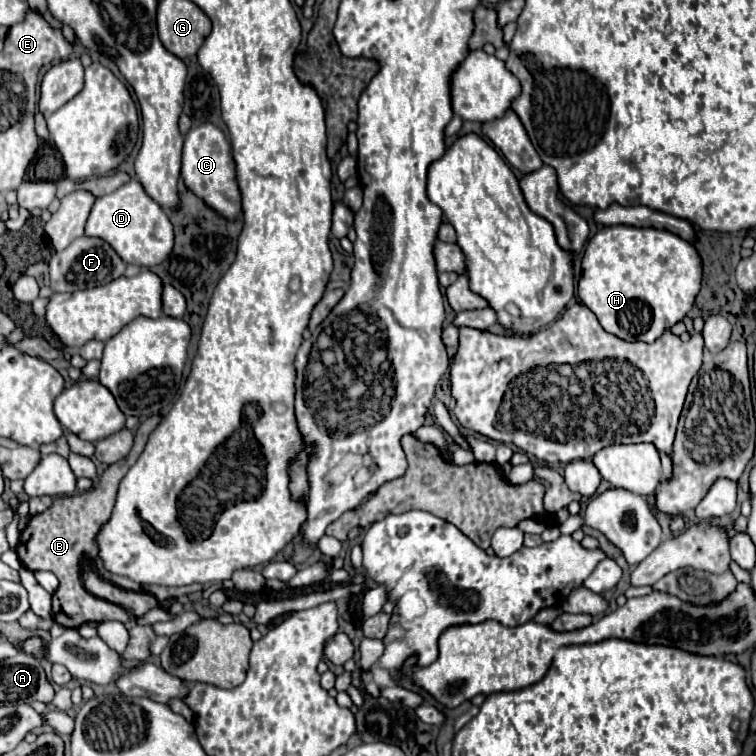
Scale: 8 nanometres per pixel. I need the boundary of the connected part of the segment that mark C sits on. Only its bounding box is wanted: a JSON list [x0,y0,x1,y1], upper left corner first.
[181,122,241,218]

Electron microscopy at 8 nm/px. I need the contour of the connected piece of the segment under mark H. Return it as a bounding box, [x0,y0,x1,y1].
[577,224,701,342]

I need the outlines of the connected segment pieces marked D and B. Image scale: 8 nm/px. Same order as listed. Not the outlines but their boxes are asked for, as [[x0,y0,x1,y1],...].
[[85,180,173,268],[17,416,161,628]]

